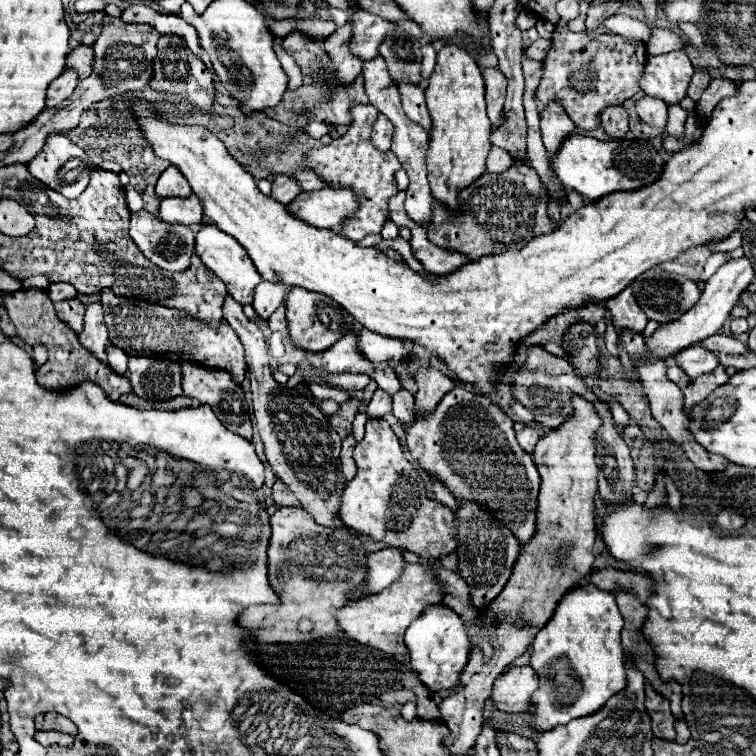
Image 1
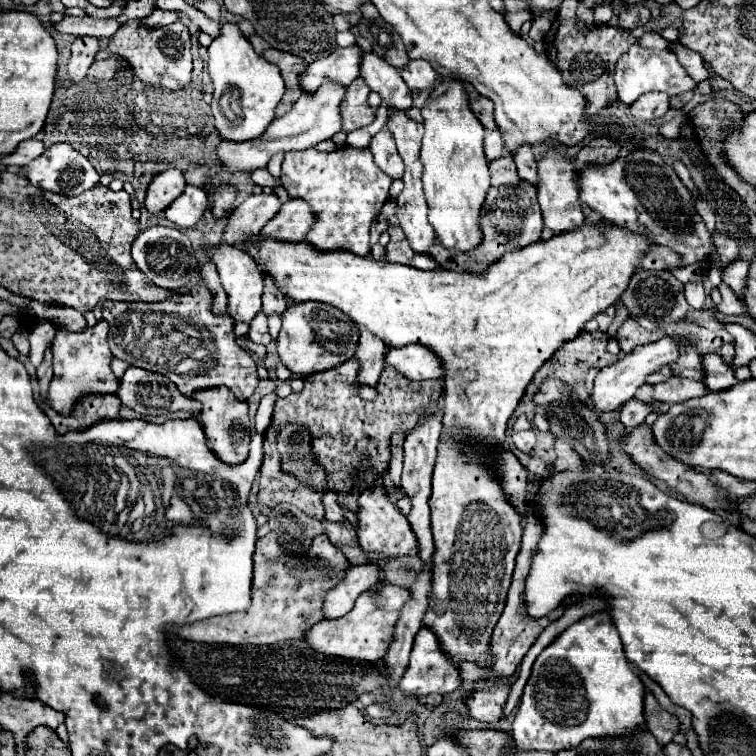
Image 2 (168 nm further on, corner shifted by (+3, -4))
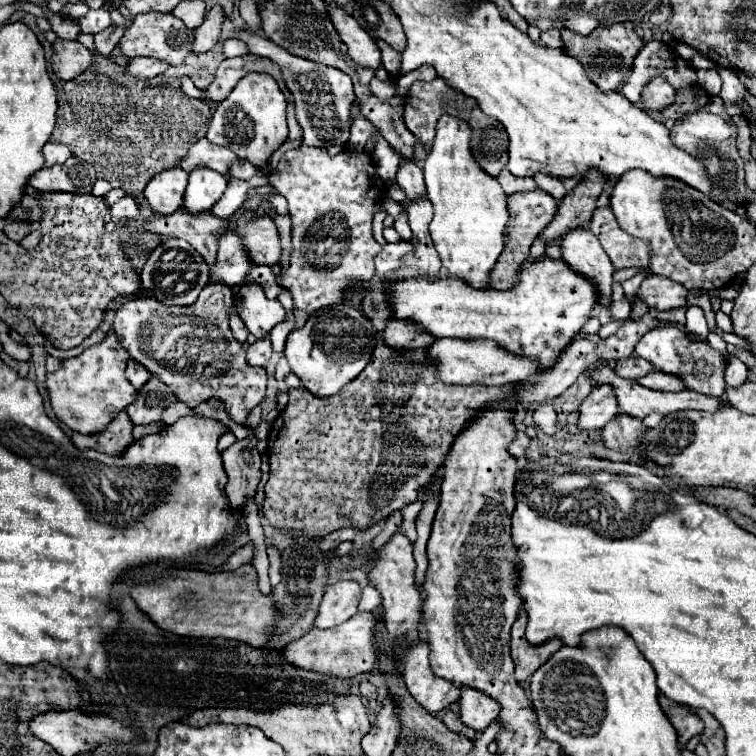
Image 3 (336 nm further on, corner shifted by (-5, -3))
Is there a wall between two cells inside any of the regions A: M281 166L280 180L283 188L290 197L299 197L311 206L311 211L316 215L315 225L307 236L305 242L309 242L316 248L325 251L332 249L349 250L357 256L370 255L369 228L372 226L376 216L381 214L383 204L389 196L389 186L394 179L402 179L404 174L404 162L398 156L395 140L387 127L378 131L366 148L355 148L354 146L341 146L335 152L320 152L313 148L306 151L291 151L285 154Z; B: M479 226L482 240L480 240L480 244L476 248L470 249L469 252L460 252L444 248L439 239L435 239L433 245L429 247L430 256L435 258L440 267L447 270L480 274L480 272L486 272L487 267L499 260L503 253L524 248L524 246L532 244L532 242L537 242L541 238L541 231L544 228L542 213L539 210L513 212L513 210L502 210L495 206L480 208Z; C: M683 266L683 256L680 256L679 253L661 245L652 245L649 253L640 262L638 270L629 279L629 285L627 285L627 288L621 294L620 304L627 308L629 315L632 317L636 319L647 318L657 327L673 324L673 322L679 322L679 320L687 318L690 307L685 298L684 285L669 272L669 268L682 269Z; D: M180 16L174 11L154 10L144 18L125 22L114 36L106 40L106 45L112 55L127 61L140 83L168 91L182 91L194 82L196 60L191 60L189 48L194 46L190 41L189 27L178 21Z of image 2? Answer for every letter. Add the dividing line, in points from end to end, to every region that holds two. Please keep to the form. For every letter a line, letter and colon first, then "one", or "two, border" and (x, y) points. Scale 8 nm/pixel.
A: two, border (368, 146), (374, 162), (393, 179)
B: one
C: two, border (639, 268), (654, 270), (668, 271)
D: two, border (140, 19), (144, 25), (149, 27), (166, 25), (175, 20), (177, 21)

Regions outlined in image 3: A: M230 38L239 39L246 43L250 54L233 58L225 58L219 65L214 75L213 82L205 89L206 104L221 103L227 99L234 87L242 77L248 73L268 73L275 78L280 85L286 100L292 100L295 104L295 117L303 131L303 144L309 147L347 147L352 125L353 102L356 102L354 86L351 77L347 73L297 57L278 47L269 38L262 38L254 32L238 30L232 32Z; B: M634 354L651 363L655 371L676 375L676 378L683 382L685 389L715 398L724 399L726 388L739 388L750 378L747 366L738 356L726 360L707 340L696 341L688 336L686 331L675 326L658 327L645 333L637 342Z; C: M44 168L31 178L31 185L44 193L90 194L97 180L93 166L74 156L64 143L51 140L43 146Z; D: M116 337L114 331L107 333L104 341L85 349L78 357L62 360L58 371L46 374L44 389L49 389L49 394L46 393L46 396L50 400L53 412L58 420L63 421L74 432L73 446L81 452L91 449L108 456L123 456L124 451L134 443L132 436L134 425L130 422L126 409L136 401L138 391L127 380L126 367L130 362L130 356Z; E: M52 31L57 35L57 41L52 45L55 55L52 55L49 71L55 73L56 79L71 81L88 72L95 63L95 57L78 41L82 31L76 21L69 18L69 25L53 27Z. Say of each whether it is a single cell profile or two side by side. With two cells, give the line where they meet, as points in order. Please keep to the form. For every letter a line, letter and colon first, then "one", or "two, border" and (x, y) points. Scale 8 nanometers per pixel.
A: two, border (250, 54), (254, 53), (268, 58), (278, 66), (282, 81), (292, 99)
B: two, border (726, 360), (723, 377), (727, 387)
C: two, border (73, 156), (60, 164), (44, 167)
D: two, border (125, 411), (121, 410), (108, 423), (105, 429), (100, 432), (94, 434), (74, 432)
E: one

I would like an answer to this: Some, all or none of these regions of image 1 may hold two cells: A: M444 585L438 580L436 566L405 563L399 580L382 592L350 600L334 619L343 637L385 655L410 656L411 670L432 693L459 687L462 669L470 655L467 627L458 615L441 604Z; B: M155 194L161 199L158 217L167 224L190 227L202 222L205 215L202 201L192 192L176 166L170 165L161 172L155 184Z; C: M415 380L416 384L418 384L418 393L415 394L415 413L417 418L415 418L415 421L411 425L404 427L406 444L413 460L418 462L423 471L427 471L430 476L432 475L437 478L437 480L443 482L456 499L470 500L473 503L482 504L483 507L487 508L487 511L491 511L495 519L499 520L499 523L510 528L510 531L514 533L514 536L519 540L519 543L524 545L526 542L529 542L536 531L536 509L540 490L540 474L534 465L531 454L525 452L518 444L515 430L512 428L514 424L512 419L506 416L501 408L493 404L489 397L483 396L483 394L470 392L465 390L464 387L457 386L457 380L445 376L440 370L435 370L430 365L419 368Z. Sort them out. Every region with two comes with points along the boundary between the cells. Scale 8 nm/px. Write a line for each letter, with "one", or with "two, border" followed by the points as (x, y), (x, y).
A: two, border (440, 604), (428, 605), (409, 624), (403, 638), (407, 653)
B: two, border (192, 193), (184, 197), (171, 196), (161, 199)
C: two, border (456, 386), (437, 403), (432, 411), (417, 417)

